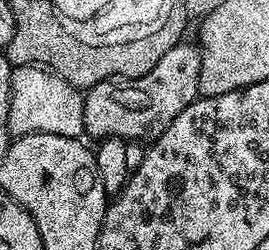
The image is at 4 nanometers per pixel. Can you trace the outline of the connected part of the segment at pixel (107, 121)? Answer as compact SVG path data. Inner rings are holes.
M181 40L149 72L140 78L124 78L122 80L108 80L98 82L83 94L83 129L95 140L154 140L165 132L177 115L195 99L200 97L199 77L201 76L201 50L194 41Z

